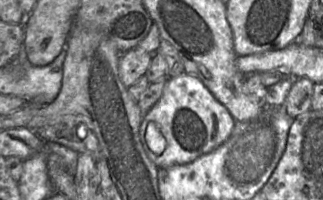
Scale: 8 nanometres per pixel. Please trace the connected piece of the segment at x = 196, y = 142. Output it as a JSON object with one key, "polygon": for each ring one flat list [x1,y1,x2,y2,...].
{"polygon":[[181,73,168,77,161,98,144,113,139,134,145,151,158,168,187,164,207,154,230,136,235,119,203,82]]}

